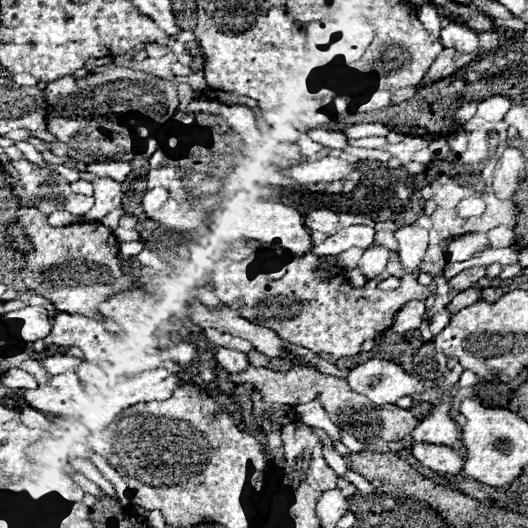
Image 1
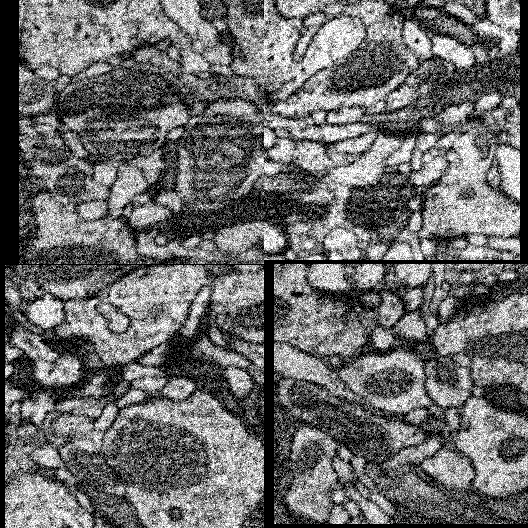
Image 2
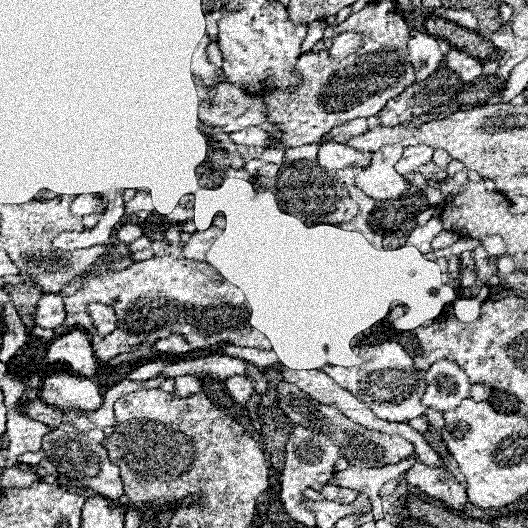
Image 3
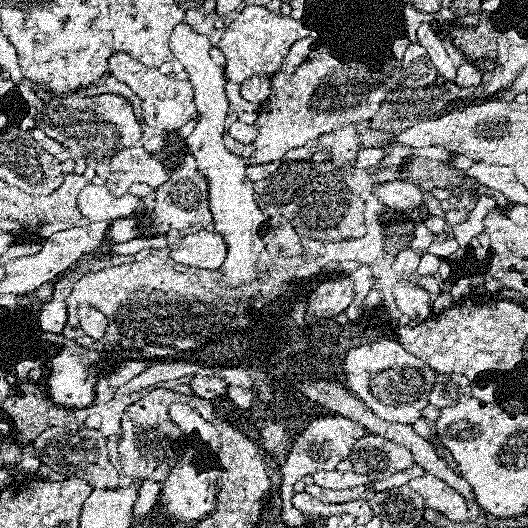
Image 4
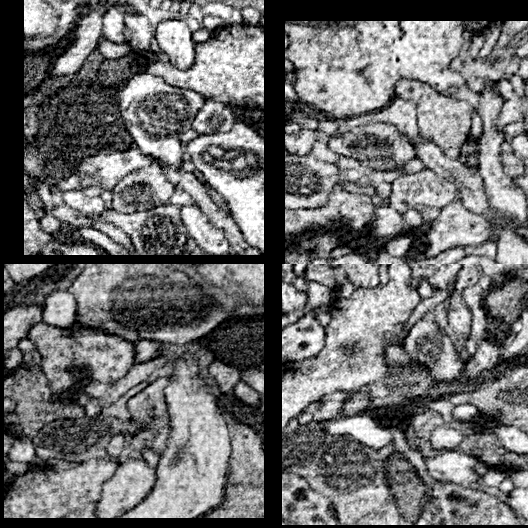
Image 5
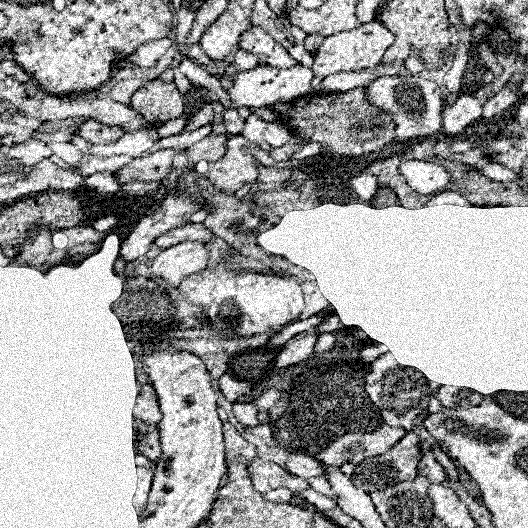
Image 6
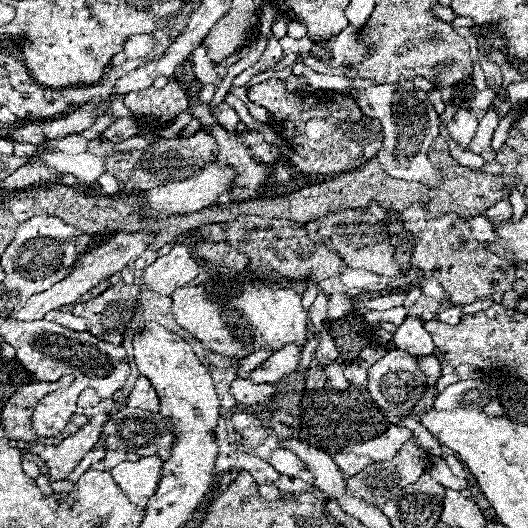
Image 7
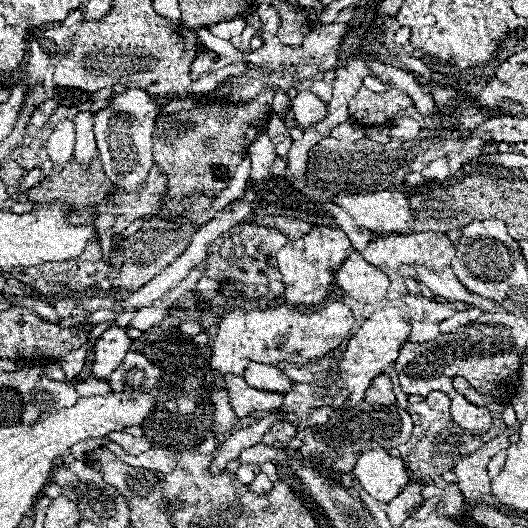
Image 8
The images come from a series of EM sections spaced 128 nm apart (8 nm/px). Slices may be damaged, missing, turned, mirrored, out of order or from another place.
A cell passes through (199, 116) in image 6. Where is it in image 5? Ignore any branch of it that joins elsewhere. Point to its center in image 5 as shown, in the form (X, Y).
(300, 341)

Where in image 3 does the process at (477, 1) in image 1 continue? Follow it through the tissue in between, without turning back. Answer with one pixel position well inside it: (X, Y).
(462, 18)

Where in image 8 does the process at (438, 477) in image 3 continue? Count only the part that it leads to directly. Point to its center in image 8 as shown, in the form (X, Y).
(61, 516)

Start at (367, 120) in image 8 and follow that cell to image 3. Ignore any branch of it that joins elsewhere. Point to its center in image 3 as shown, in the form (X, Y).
(233, 109)

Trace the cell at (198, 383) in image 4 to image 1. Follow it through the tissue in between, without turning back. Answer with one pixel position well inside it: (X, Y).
(157, 385)

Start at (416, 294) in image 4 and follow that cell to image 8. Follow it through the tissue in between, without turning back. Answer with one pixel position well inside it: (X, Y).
(108, 354)

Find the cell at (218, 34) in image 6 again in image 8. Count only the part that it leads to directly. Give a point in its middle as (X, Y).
(293, 24)

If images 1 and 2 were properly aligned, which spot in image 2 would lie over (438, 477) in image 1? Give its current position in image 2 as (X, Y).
(442, 482)

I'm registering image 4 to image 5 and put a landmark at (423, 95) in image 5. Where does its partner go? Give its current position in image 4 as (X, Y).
(139, 75)

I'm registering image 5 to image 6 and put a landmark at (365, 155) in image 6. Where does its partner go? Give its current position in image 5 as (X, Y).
(382, 416)

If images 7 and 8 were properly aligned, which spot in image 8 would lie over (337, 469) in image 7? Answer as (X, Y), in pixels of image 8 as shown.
(190, 469)

